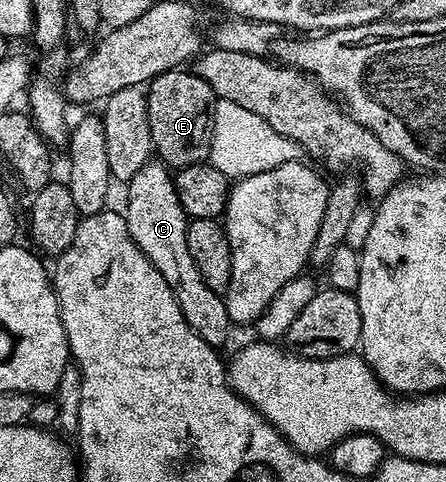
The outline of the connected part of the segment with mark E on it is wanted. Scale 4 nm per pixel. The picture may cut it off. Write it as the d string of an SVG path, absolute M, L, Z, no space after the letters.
M173 70L155 76L147 85L146 95L155 155L172 170L205 163L212 155L212 110L217 101L214 90L195 71Z

